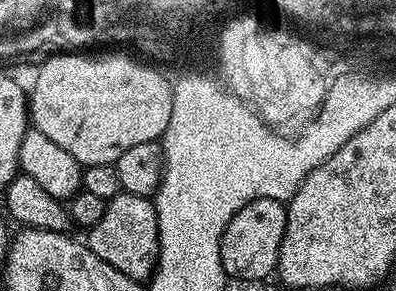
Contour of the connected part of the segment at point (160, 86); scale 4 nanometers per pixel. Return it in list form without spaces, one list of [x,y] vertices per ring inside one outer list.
[[[59,52],[46,59],[48,62],[40,68],[39,75],[35,78],[35,87],[29,90],[30,125],[34,129],[45,132],[45,136],[49,136],[49,140],[53,140],[53,144],[65,148],[65,152],[69,152],[69,156],[77,159],[83,167],[93,164],[114,164],[121,156],[121,152],[126,152],[128,148],[162,139],[163,134],[167,131],[167,125],[171,119],[171,109],[173,108],[173,100],[171,99],[173,86],[170,81],[167,83],[166,76],[161,71],[154,70],[151,67],[154,65],[135,56],[132,56],[133,58],[86,58],[85,54],[83,52]]]

